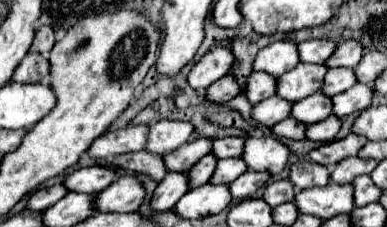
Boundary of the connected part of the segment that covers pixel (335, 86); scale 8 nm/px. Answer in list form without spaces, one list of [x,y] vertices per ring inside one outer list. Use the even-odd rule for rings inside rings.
[[[329,68],[325,74],[325,86],[323,94],[335,96],[345,90],[349,90],[355,84],[355,72],[351,68]]]

